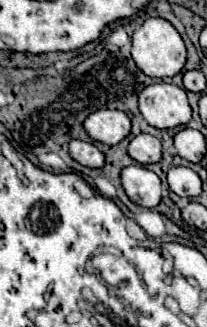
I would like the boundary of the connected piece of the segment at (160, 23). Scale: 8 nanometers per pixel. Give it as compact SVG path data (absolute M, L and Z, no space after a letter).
M150 17L132 35L132 59L148 77L174 77L186 63L186 47L170 21Z

